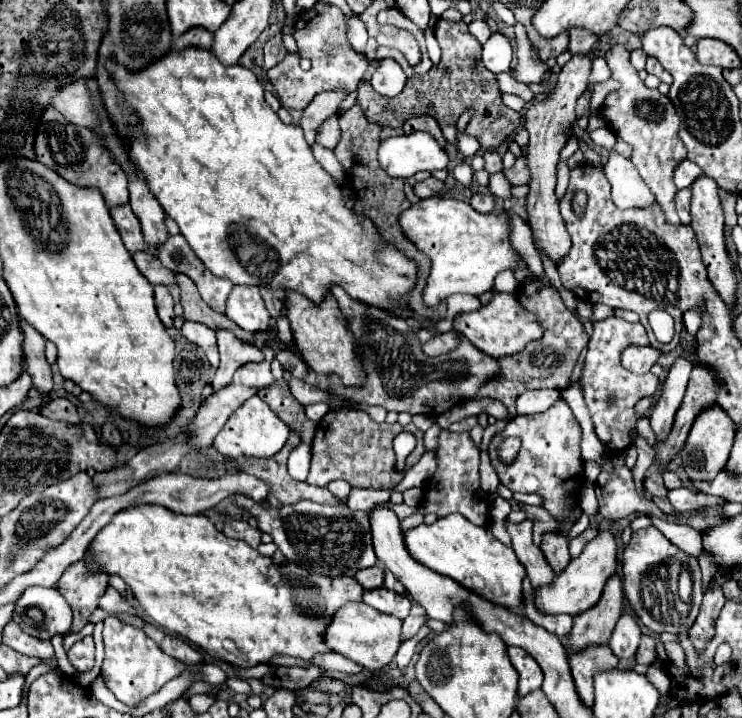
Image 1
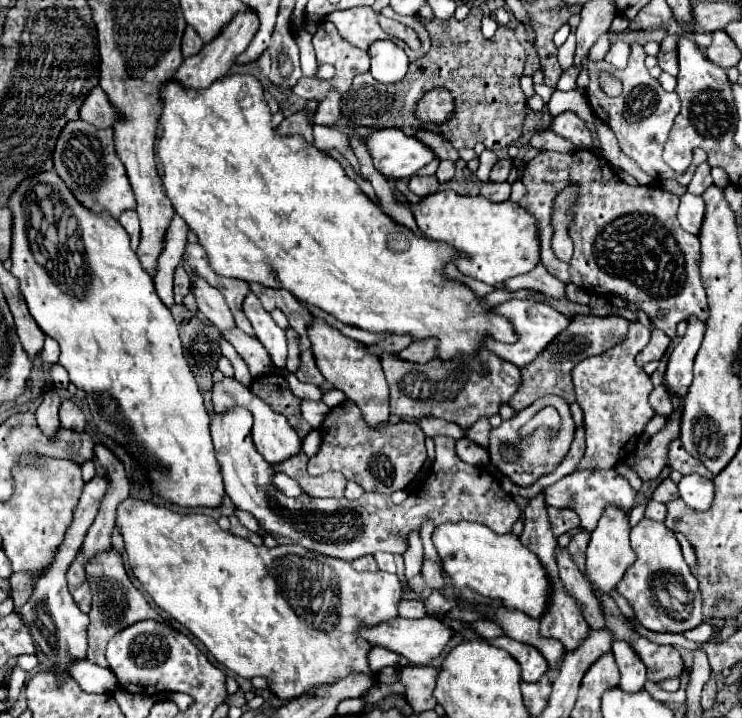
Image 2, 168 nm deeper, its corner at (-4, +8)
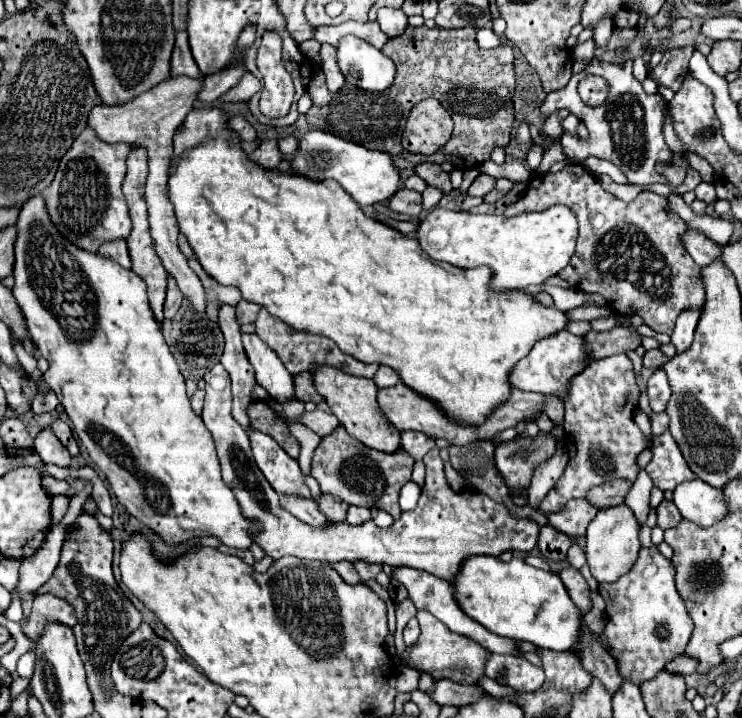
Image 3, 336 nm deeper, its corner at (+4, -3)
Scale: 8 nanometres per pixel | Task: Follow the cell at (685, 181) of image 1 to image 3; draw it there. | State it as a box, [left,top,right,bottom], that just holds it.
[695,182,717,204]

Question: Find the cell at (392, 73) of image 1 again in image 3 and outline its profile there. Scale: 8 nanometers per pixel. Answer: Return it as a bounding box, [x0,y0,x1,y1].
[335,36,393,92]

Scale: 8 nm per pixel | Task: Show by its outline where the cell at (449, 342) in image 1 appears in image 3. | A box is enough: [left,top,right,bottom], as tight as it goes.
[373,366,399,388]

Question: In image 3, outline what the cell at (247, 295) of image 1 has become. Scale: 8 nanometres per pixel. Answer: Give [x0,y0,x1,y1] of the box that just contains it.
[243,334,293,404]

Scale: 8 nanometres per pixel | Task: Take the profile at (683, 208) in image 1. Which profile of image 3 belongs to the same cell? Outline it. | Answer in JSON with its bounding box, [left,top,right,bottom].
[683,228,721,266]

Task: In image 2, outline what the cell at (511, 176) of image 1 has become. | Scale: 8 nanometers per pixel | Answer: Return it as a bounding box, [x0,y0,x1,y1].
[491,157,515,183]

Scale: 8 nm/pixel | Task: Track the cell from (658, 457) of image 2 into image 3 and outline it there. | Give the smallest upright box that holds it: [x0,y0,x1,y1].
[587,480,631,508]

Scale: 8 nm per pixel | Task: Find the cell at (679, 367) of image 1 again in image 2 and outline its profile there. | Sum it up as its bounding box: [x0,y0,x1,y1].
[663,317,705,399]

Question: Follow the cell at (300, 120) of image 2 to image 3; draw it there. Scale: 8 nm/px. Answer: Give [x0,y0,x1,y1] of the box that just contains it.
[249,140,281,168]

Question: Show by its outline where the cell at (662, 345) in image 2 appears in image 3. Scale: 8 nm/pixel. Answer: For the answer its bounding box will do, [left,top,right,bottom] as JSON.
[643,350,669,370]

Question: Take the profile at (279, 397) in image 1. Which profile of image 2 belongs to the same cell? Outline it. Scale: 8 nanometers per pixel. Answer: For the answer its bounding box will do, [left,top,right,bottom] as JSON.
[251,375,313,439]

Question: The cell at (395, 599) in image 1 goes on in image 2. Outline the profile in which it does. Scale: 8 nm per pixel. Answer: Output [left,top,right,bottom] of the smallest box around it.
[399,599,425,619]

